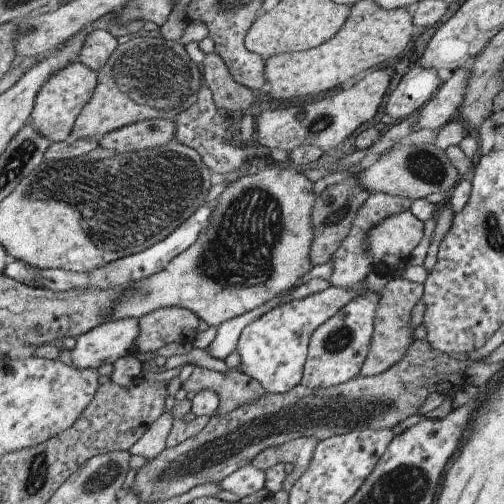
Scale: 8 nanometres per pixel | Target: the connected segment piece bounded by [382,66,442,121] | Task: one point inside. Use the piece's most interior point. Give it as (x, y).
(416, 88)

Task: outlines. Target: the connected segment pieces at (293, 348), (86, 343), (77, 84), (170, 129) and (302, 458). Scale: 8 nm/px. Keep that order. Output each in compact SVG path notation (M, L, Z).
M372 270L368 272L368 276L362 280L358 288L344 290L344 288L330 286L321 292L269 310L261 317L253 317L250 324L240 333L235 348L242 360L239 367L250 378L260 382L268 393L290 392L301 385L303 366L314 330L340 312L348 302L362 296L366 290L376 290L378 294L381 294L390 279L390 276L383 276Z
M120 318L120 320L108 321L102 326L96 326L76 339L76 346L70 352L72 364L79 369L98 369L102 364L114 364L119 358L132 354L138 334L140 334L138 318Z
M78 59L74 60L72 64L58 70L54 76L50 76L42 84L42 88L38 90L38 94L34 98L29 122L52 143L69 140L72 126L84 105L88 104L88 100L92 98L97 84L97 73Z
M152 118L116 128L98 137L98 147L127 153L148 150L175 140L176 125L170 119Z
M302 437L272 448L266 448L260 454L256 454L256 458L252 460L252 465L258 470L266 471L267 468L276 466L276 464L292 464L294 466L292 472L288 476L286 475L286 480L284 479L282 483L282 488L289 492L294 486L294 482L310 466L318 441L317 438Z

